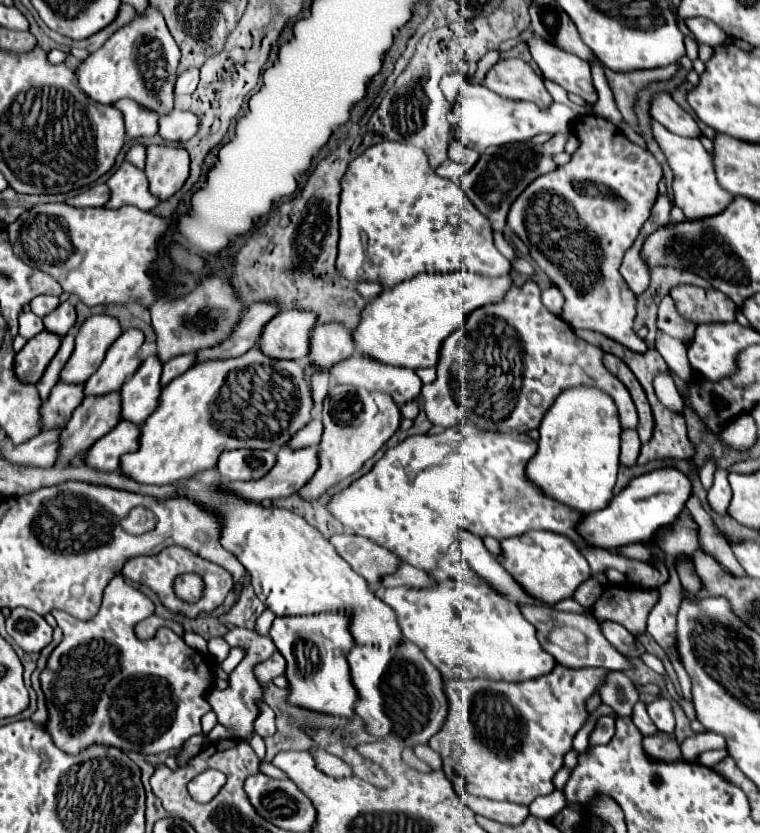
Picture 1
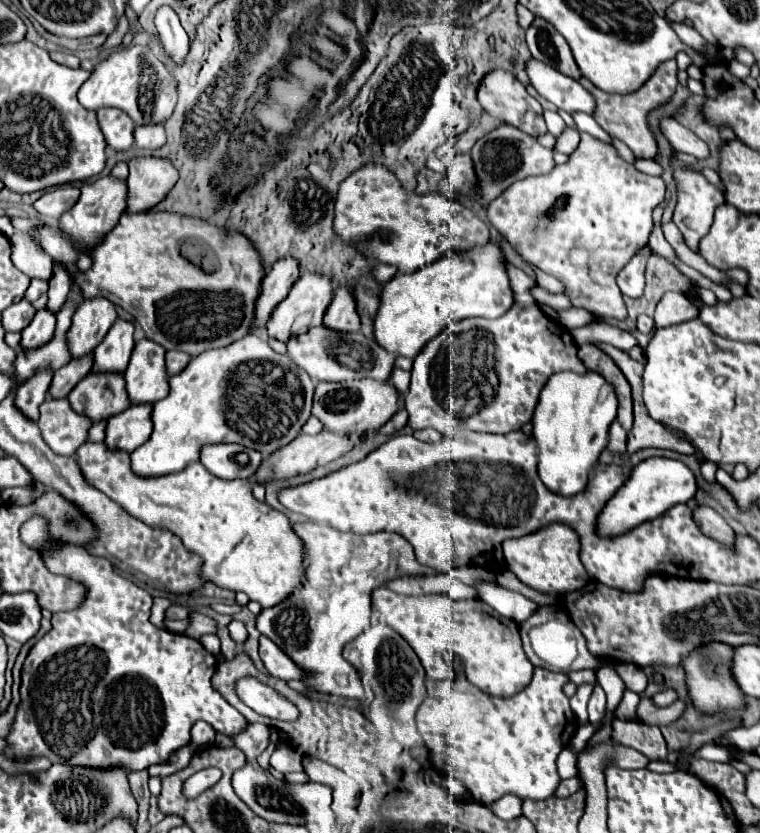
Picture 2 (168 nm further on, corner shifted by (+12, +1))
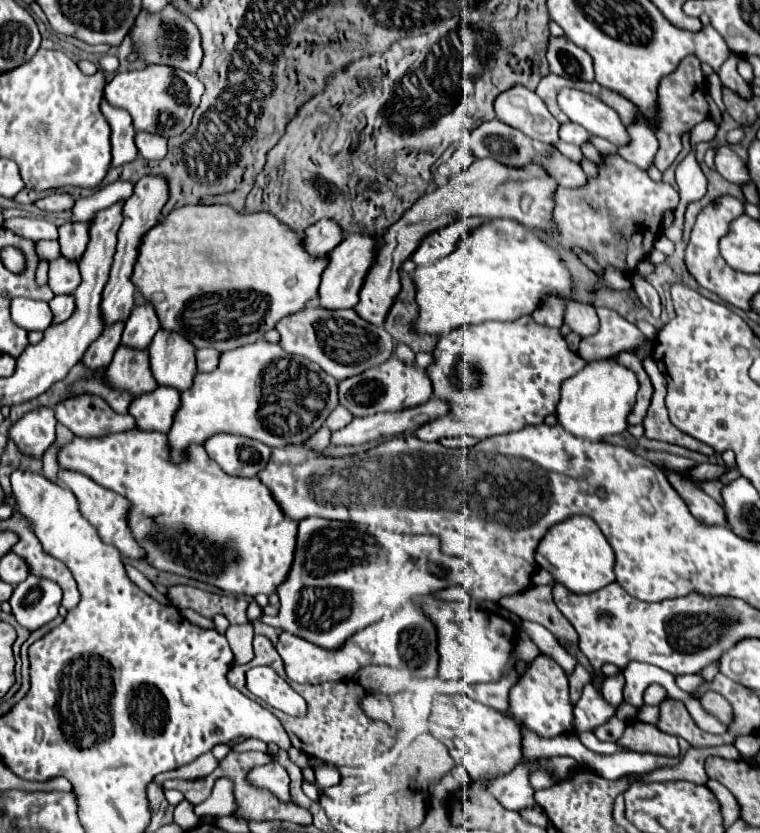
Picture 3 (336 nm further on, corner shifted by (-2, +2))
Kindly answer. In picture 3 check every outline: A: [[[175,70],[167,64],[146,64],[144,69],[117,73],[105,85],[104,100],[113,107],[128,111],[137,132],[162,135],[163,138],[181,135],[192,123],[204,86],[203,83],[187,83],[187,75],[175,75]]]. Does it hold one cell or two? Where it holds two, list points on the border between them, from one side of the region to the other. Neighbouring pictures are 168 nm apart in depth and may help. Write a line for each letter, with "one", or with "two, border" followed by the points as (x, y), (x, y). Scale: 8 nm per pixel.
A: one

